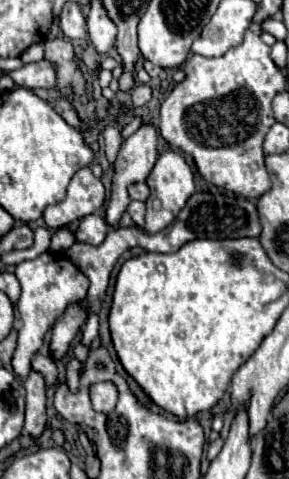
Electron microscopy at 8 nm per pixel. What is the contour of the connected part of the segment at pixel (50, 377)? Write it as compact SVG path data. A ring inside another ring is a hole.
M36 354L36 358L32 360L32 370L44 376L46 386L56 386L58 382L58 370L56 364L52 362L52 358L48 358L48 354Z

